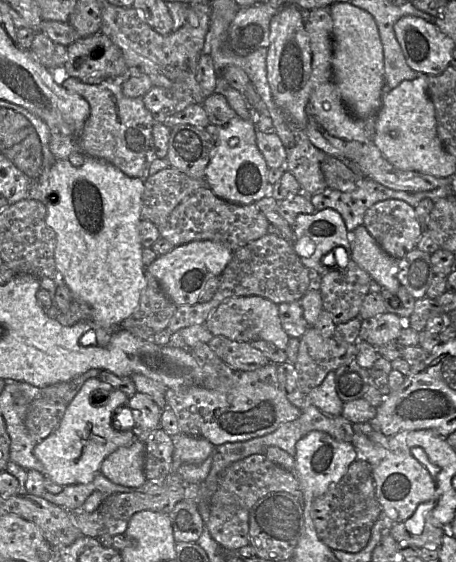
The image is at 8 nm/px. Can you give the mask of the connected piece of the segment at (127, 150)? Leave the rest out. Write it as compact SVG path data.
M127 76L108 78L100 84L87 84L76 78L67 78L61 86L84 98L90 107L78 137L84 155L105 160L129 177L146 178L147 152L153 147L152 128L155 124L143 98L129 98L122 93L122 83Z

